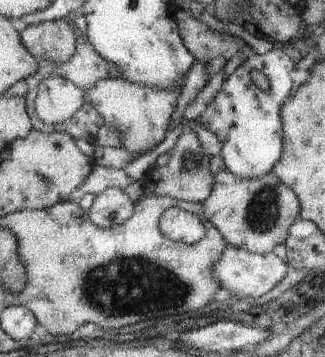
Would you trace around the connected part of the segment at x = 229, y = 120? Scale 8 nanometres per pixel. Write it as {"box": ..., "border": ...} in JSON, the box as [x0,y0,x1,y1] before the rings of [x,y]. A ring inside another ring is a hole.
{"box":[197,46,295,178],"border":[[[275,46],[265,54],[249,52],[246,61],[226,79],[226,83],[197,119],[215,133],[222,142],[221,155],[225,169],[242,178],[258,178],[273,171],[282,155],[282,119],[280,107],[288,101],[292,91],[290,72],[295,68],[292,59],[281,46]],[[258,69],[266,75],[270,89],[262,91],[250,78],[250,71]]]}

